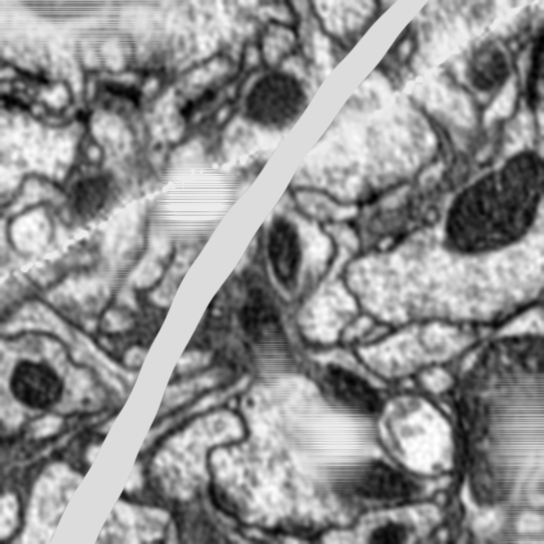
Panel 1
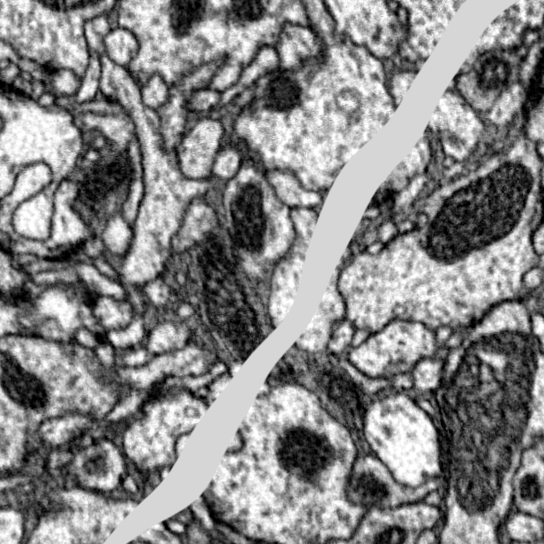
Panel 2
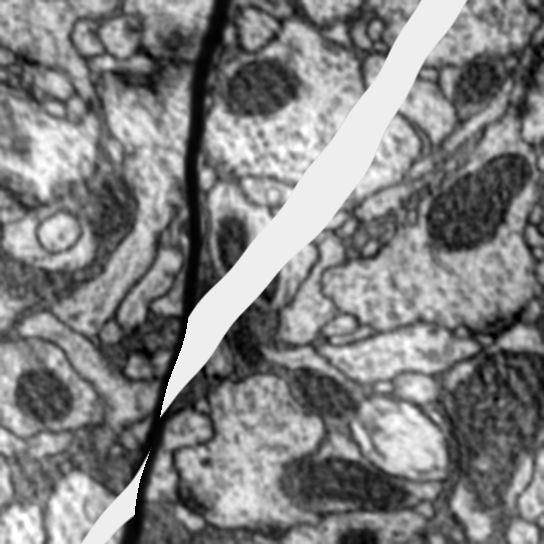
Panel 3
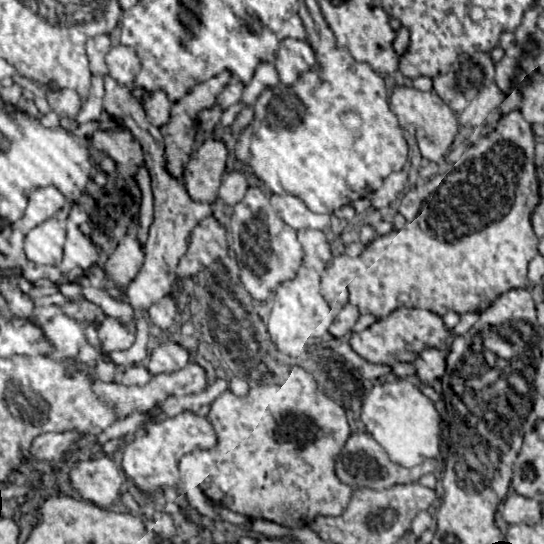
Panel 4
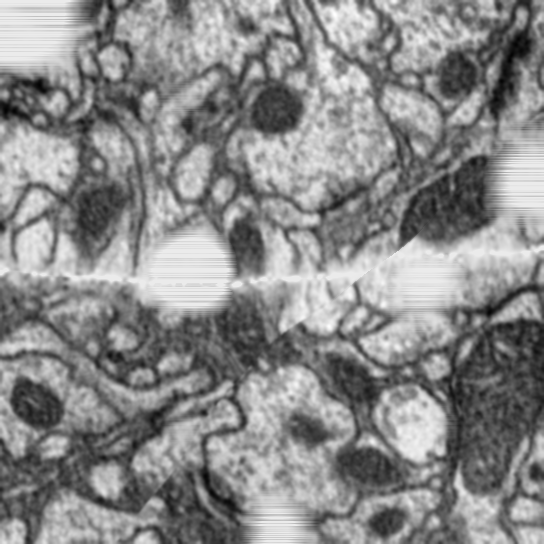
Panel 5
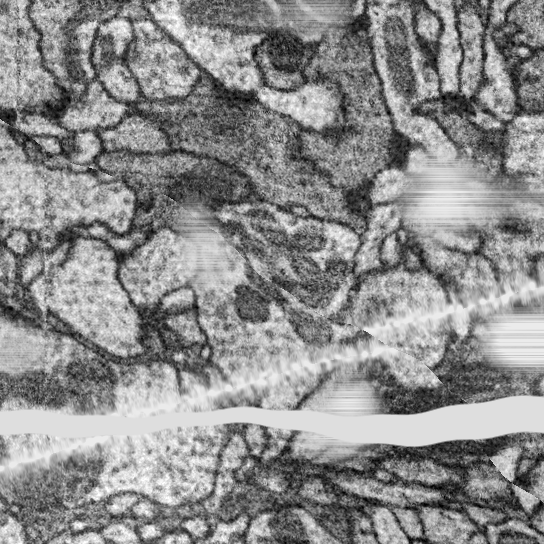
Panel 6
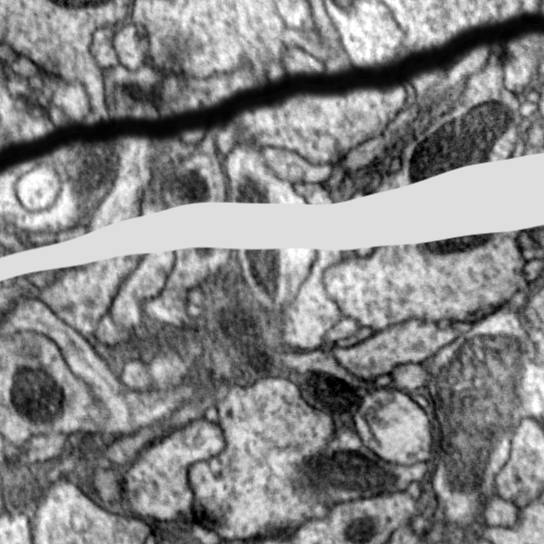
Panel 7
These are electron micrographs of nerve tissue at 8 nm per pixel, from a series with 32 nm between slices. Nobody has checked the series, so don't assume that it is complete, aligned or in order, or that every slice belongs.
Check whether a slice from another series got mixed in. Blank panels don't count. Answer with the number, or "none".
6

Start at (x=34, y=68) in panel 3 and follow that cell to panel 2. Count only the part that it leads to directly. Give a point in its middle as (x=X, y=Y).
(x=66, y=83)

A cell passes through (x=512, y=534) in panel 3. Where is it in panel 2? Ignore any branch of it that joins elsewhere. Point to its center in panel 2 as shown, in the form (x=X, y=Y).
(x=523, y=528)

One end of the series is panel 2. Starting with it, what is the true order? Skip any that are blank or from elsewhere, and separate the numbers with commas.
2, 4, 5, 1, 7, 3

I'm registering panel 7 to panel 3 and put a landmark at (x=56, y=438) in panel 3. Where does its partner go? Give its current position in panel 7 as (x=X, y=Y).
(x=47, y=443)

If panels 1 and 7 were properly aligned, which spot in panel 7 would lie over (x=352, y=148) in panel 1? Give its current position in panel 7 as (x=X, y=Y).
(x=324, y=110)

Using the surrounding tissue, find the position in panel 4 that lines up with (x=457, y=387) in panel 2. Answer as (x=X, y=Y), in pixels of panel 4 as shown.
(x=463, y=375)

